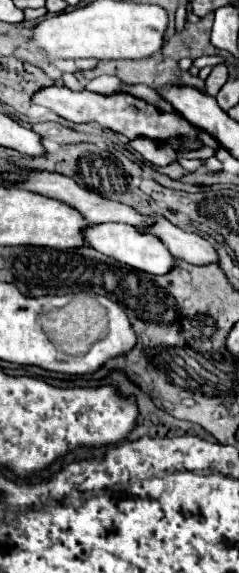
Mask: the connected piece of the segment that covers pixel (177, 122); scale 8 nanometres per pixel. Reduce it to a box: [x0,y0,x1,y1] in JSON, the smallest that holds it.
[34,86,202,152]

